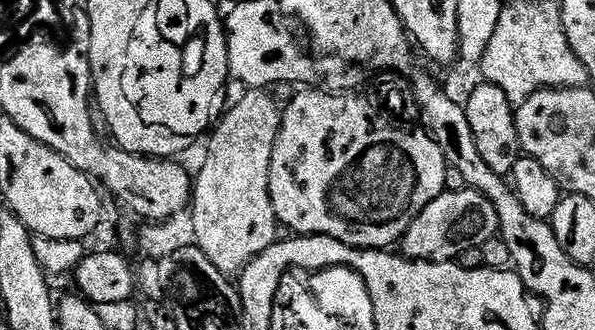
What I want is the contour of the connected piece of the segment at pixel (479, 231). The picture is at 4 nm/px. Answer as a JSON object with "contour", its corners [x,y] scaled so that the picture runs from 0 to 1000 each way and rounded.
{"contour":[[[800,576],[748,582],[713,630],[674,724],[676,779],[692,794],[761,794],[788,755],[802,755],[818,721],[837,712],[839,670],[829,618]]]}

